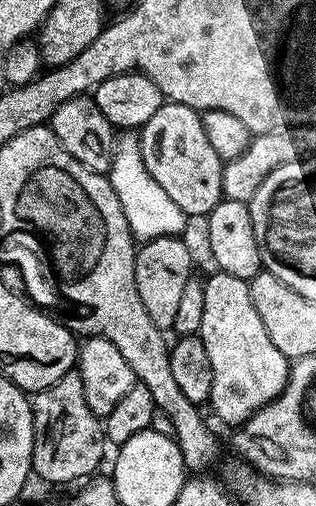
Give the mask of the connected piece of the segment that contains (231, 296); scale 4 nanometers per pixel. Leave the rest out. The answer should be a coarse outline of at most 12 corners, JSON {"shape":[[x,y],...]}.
{"shape":[[213,271],[199,338],[208,404],[239,426],[288,384],[249,281]]}

